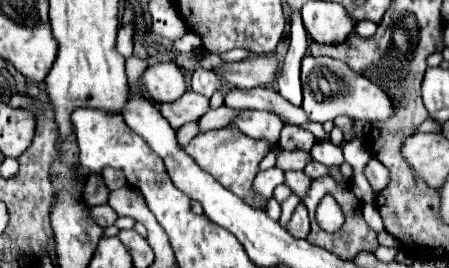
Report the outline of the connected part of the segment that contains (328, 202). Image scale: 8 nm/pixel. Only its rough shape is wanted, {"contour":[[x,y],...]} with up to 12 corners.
{"contour":[[326,195],[316,207],[316,223],[336,231],[344,213],[334,197]]}

